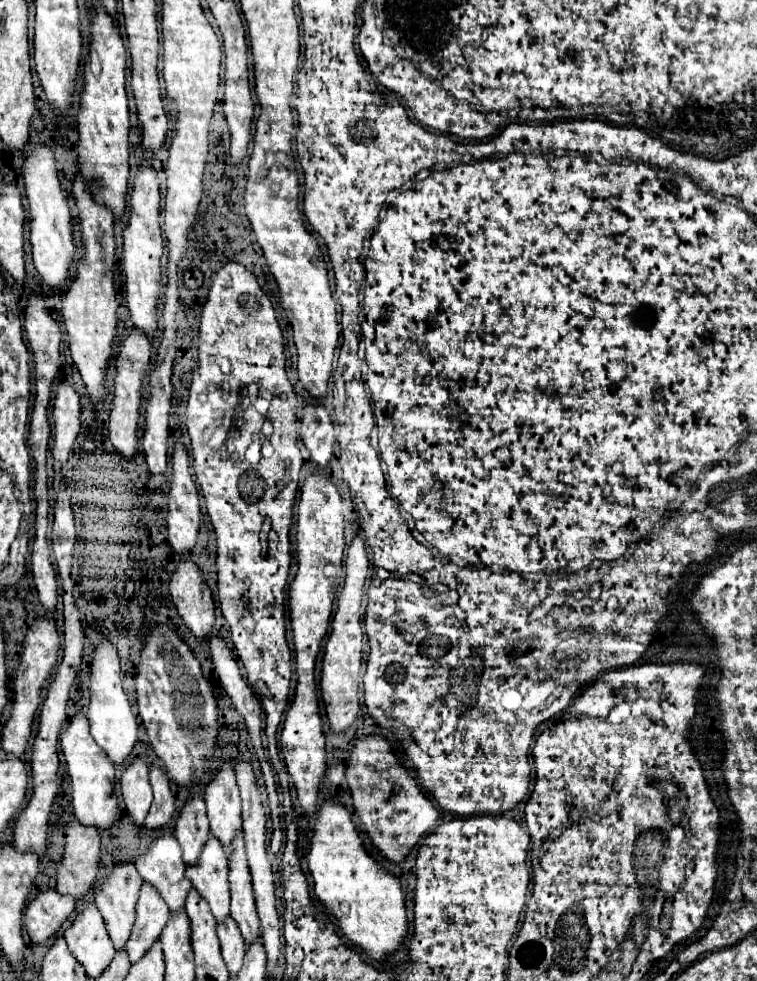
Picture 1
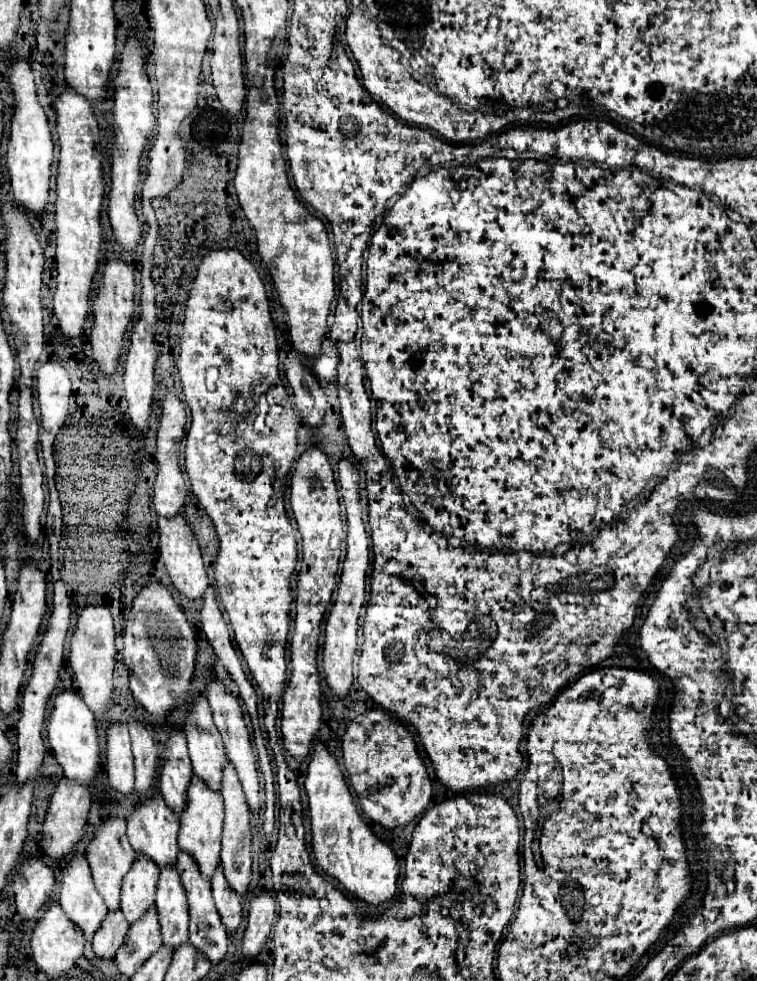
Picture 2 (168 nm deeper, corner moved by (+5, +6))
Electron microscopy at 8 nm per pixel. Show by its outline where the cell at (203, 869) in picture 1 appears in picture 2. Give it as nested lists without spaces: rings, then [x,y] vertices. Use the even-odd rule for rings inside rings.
[[[191,776],[191,786],[187,788],[187,810],[183,810],[181,828],[179,828],[179,848],[195,856],[203,876],[211,880],[217,862],[219,862],[219,846],[221,846],[221,830],[223,830],[223,798],[215,794],[215,790],[207,790],[203,782]]]

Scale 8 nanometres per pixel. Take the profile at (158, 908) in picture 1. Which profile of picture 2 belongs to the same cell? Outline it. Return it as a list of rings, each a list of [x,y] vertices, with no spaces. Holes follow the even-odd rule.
[[[135,852],[135,862],[131,870],[123,878],[123,890],[121,890],[121,912],[129,922],[135,922],[141,918],[151,904],[155,904],[155,892],[157,892],[157,880],[159,880],[159,866],[151,862],[145,854],[141,856]]]

